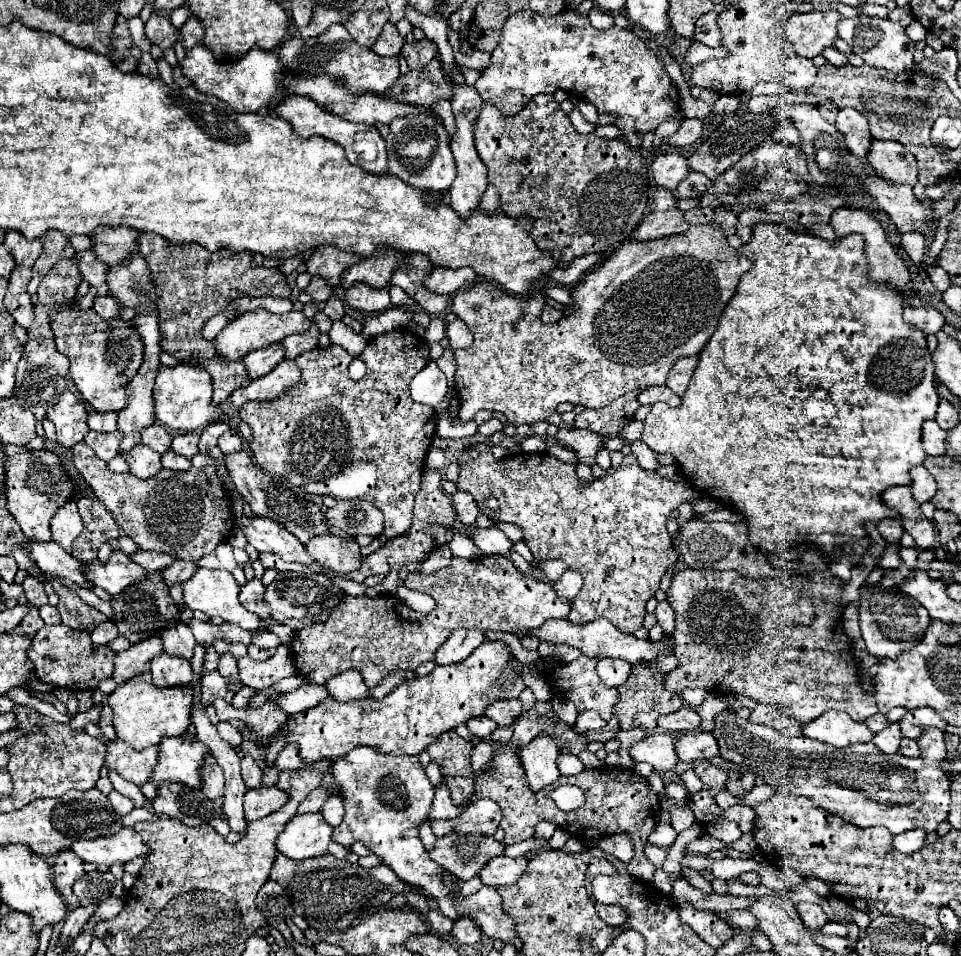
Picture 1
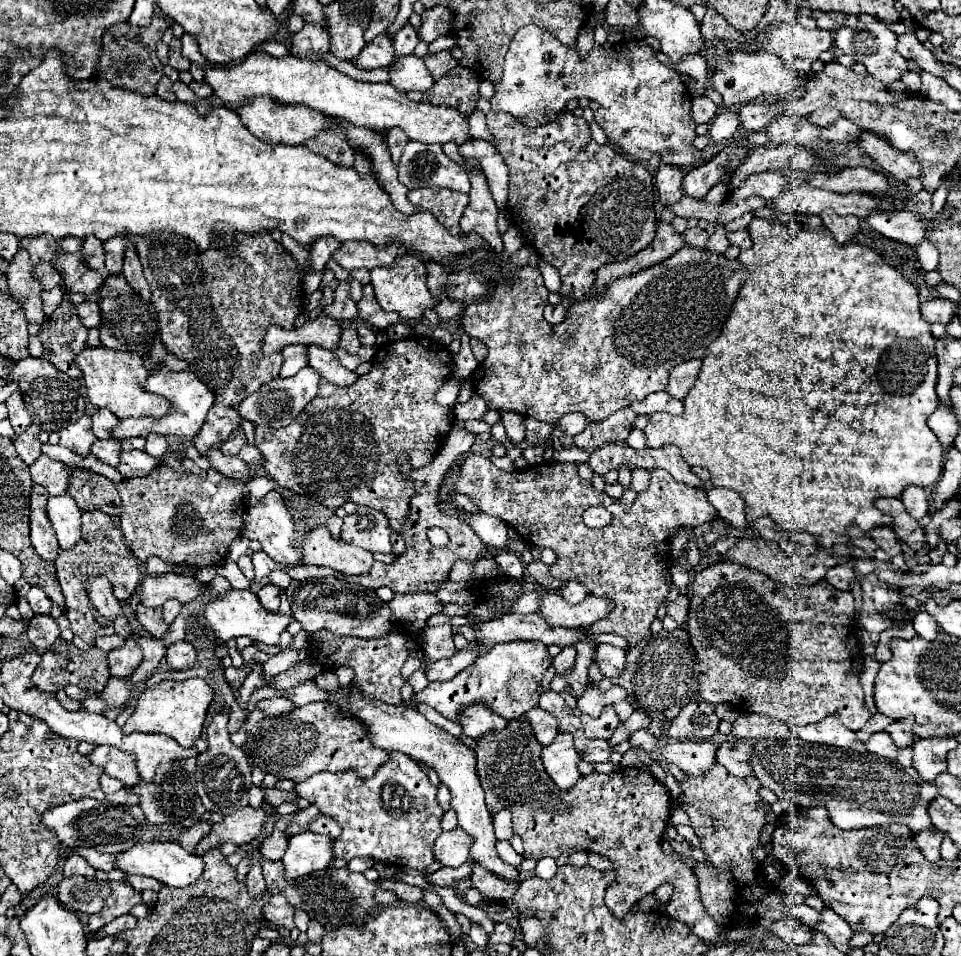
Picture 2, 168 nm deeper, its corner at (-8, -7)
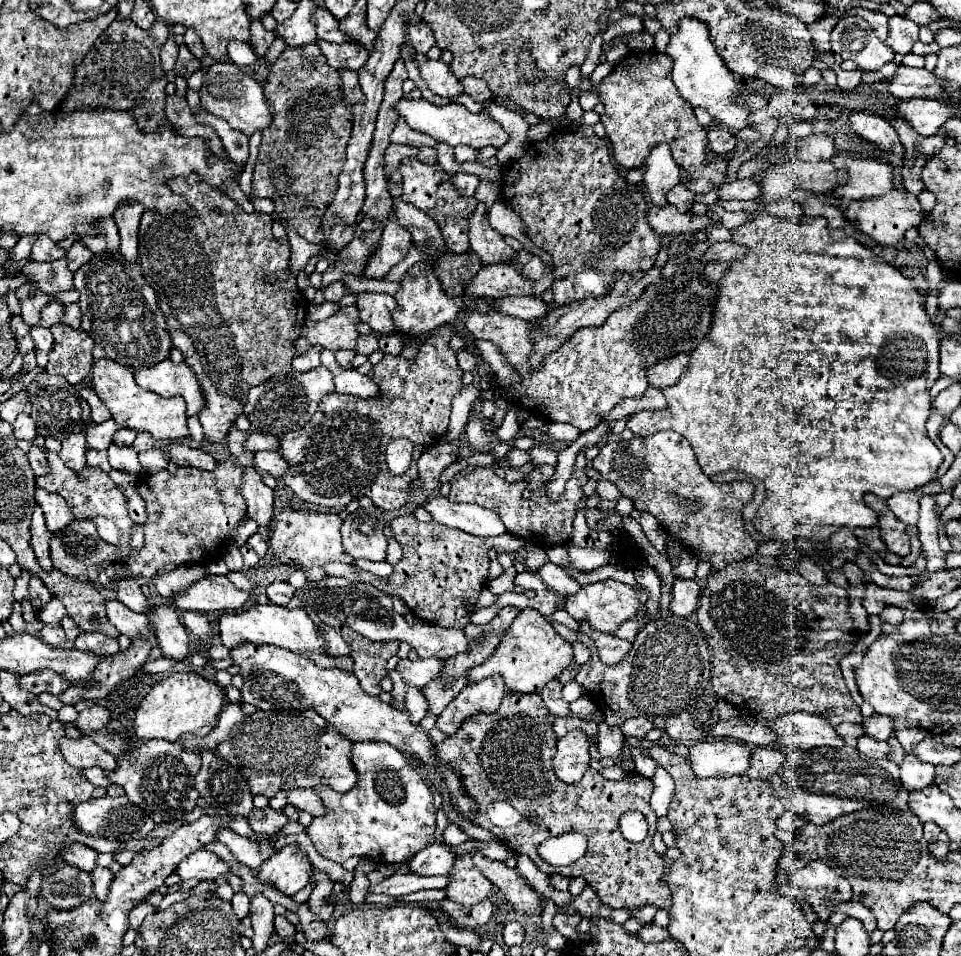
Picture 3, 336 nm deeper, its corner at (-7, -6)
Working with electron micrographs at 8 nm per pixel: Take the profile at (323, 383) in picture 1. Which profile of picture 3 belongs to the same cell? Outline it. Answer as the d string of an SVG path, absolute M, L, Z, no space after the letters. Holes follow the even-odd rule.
M443 326L447 332L435 332L419 350L419 356L415 360L405 360L403 356L391 356L385 354L383 360L377 364L377 368L371 370L371 378L383 388L383 398L363 400L355 396L345 394L329 394L319 404L319 410L313 414L311 422L295 432L289 432L281 438L281 454L289 462L289 470L283 476L285 484L305 502L313 502L319 506L327 506L333 510L345 508L353 498L367 496L373 500L377 508L383 510L397 510L407 502L407 488L418 476L413 458L412 464L405 474L395 476L387 464L385 464L385 448L395 438L407 438L415 446L415 456L419 456L427 446L435 442L435 432L441 440L441 436L447 432L449 426L449 412L451 412L451 400L461 390L461 378L463 370L457 364L457 352L449 346L449 338L455 334L453 326Z

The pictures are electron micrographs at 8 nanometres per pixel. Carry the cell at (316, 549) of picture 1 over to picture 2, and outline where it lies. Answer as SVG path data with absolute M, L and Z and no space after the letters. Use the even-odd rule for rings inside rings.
M324 525L312 529L302 541L302 555L308 565L330 567L344 575L368 573L374 557L372 553L350 545L340 539L332 539Z

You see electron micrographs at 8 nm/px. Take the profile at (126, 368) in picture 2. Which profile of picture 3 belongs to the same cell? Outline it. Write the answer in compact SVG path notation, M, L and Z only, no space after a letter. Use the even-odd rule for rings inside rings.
M109 358L95 360L93 364L93 380L91 386L99 394L99 398L109 408L113 420L121 428L131 428L137 432L149 432L155 440L175 440L175 438L187 438L187 412L185 412L185 400L181 396L163 398L155 392L147 392L135 384L133 372L127 366L121 366Z

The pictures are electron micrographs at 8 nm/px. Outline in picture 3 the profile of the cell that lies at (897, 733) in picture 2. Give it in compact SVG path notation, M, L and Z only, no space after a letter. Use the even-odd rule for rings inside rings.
M873 714L869 718L863 718L861 722L863 726L863 732L875 740L887 740L891 736L891 720L889 718L883 718L879 714Z

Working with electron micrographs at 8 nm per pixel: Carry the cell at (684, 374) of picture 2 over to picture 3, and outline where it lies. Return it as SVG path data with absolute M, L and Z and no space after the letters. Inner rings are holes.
M677 354L677 356L657 360L657 362L653 362L653 366L647 368L647 380L651 386L661 390L665 386L675 384L679 380L679 376L685 372L687 364L689 364L687 354Z

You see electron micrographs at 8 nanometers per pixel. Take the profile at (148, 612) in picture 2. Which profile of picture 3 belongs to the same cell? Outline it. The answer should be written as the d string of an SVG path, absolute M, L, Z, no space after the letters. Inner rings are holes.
M121 578L117 582L117 590L115 590L115 598L119 602L123 602L127 608L135 610L135 612L149 612L149 604L147 598L143 596L141 588L137 582L133 582L133 578Z

